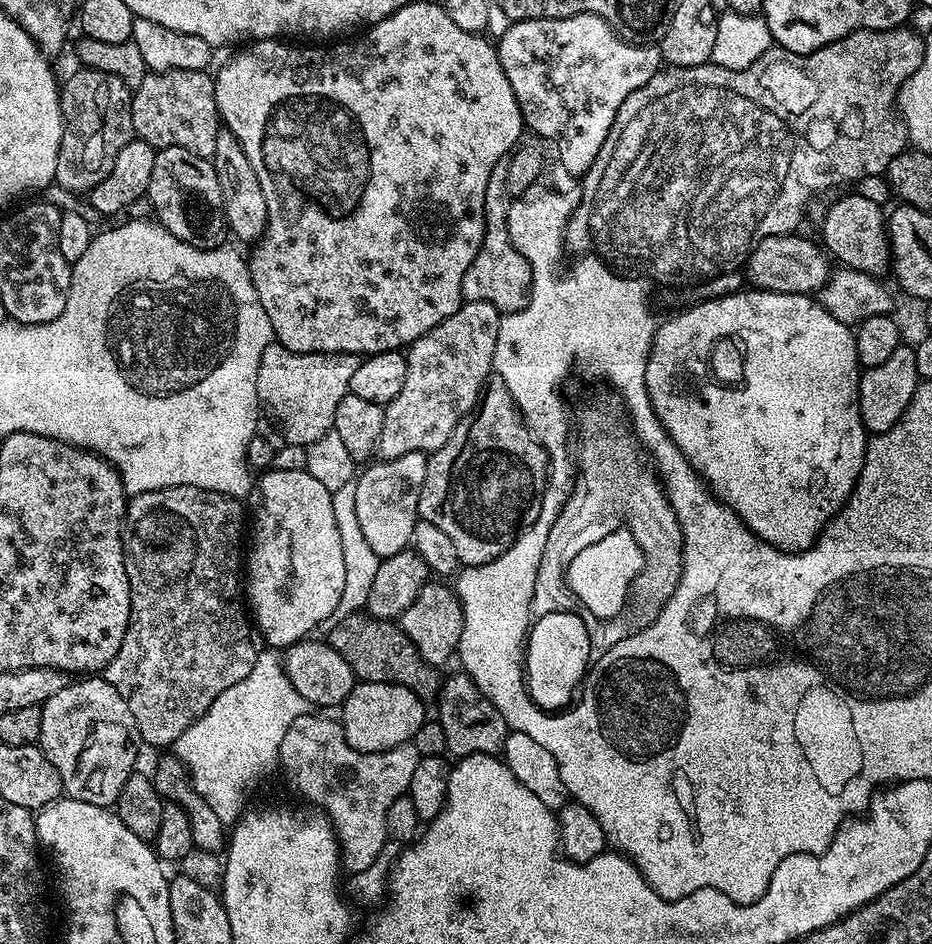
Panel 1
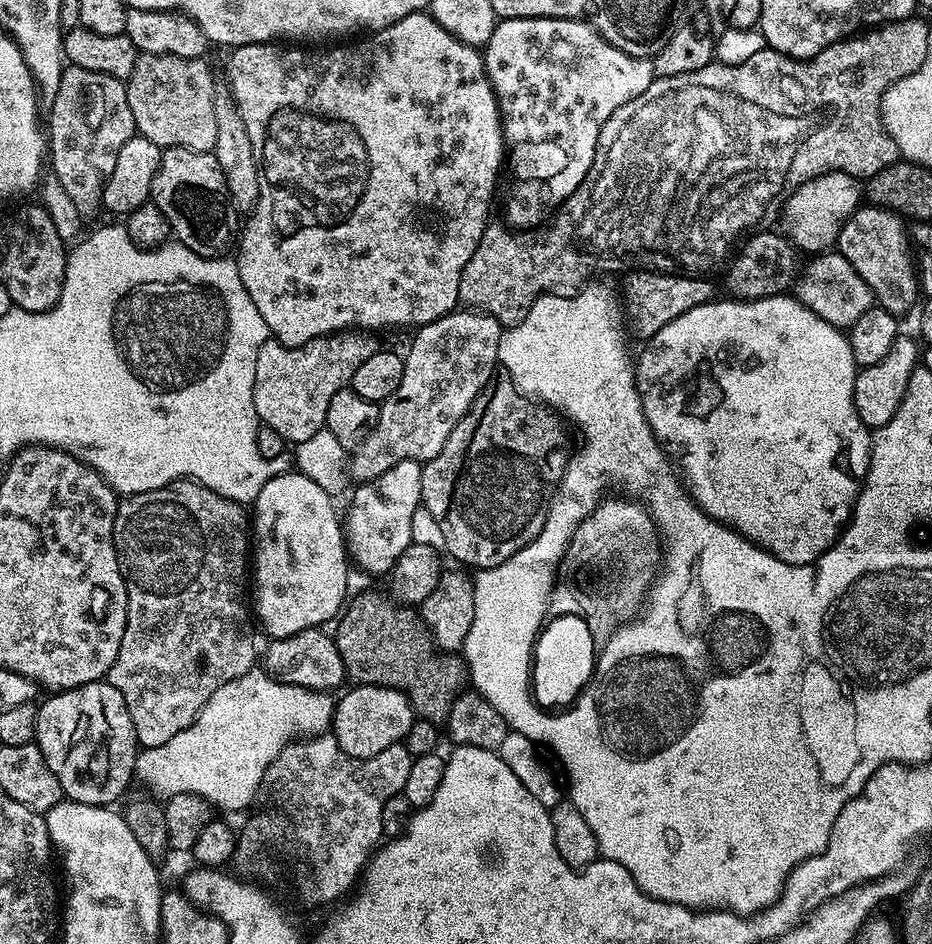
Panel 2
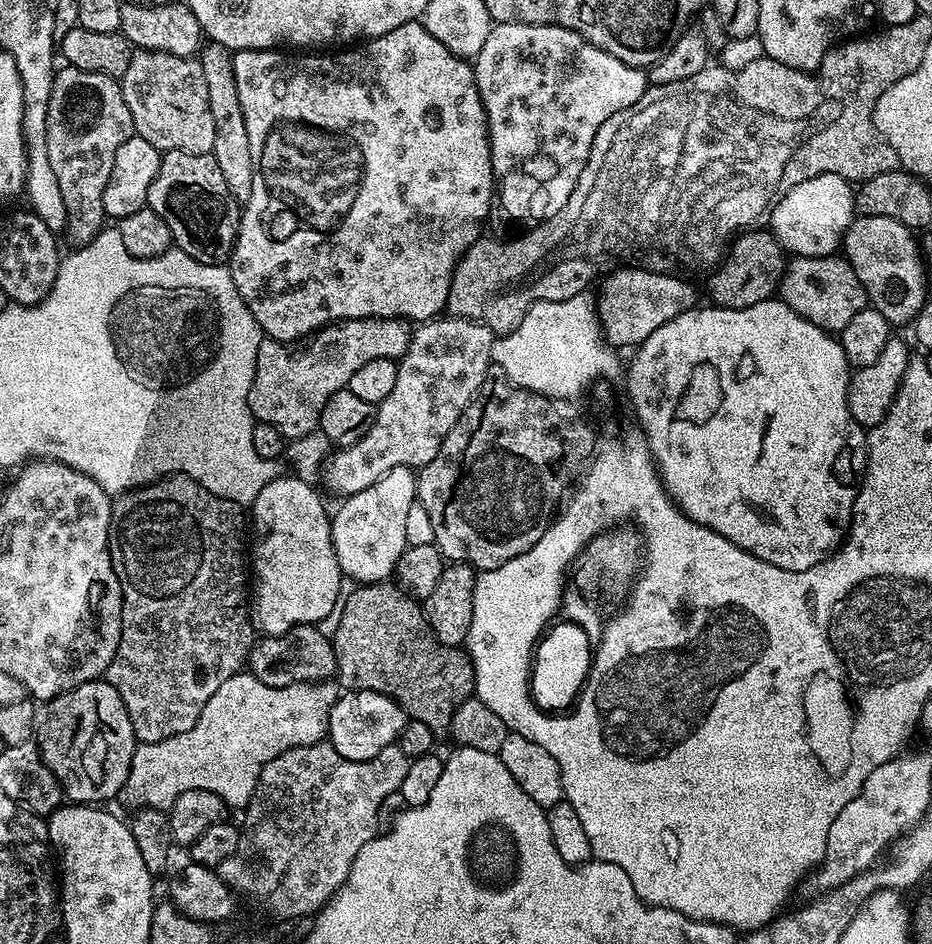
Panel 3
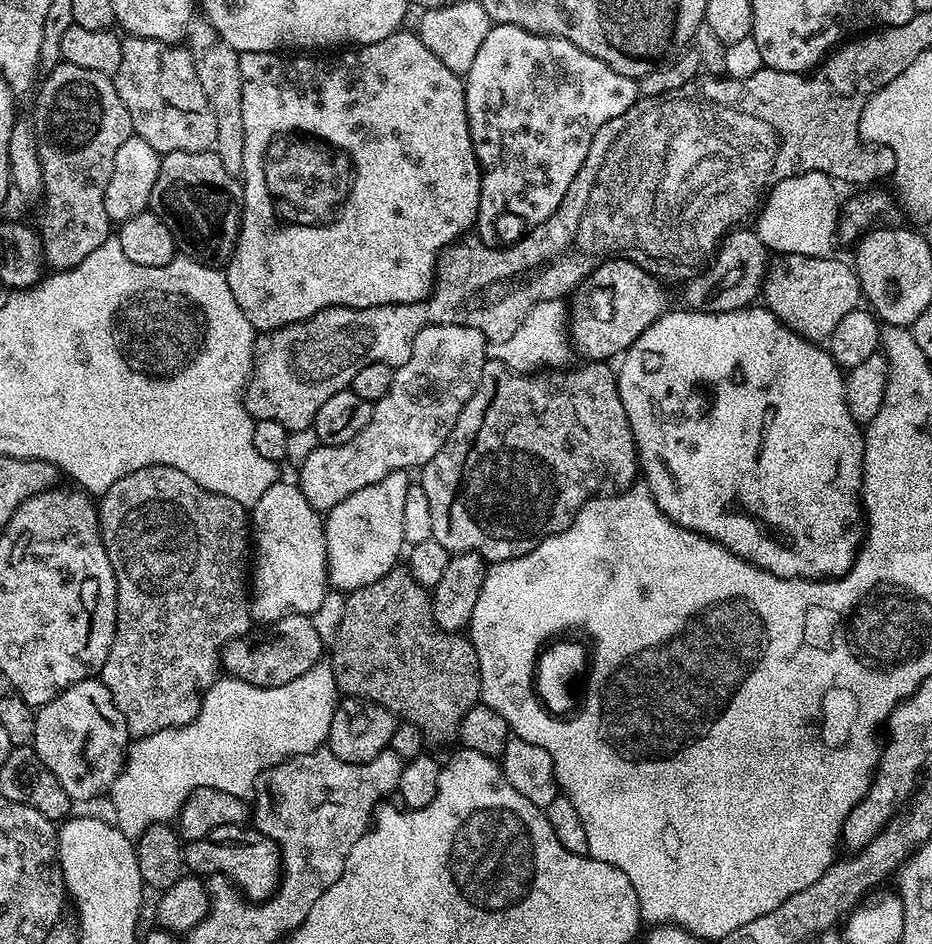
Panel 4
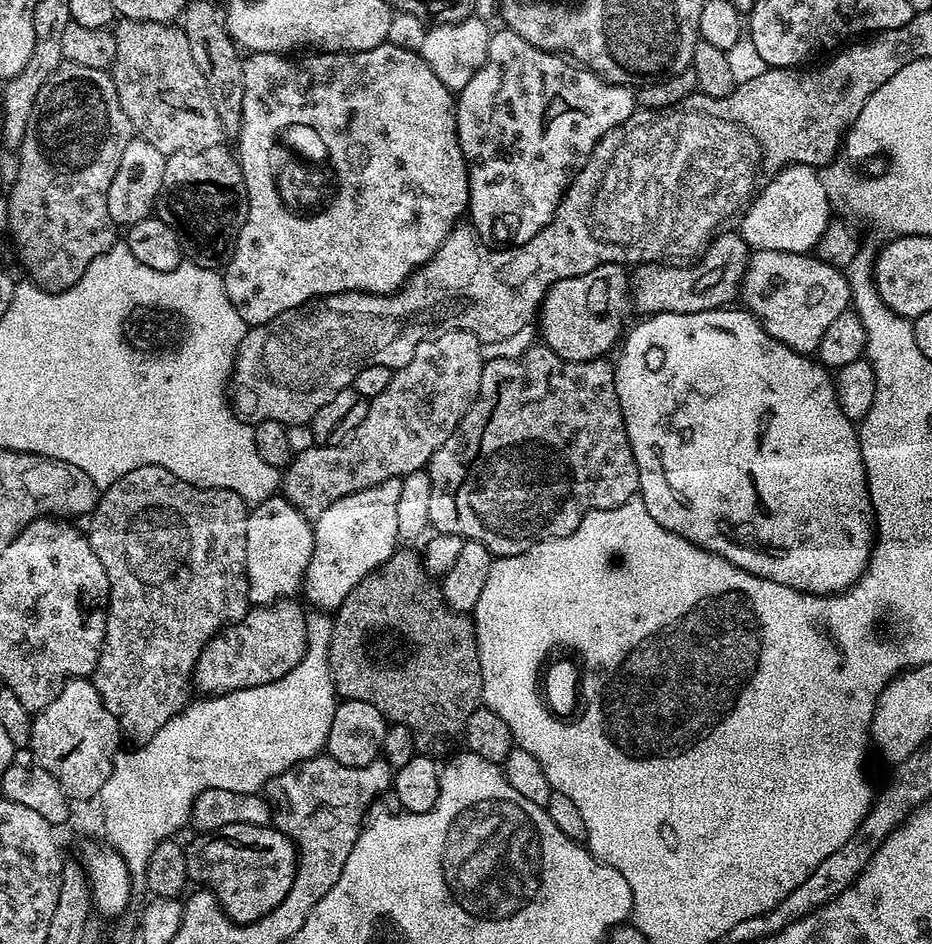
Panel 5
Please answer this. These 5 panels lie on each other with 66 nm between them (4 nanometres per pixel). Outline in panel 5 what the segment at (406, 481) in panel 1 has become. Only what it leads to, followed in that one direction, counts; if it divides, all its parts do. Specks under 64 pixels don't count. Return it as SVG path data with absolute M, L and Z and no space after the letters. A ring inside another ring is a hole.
M390 478L386 482L378 482L378 486L338 498L330 510L315 517L312 529L314 550L302 585L303 599L316 607L313 609L339 608L350 590L354 590L354 586L358 586L366 574L370 574L398 550L398 498L401 491L402 479Z

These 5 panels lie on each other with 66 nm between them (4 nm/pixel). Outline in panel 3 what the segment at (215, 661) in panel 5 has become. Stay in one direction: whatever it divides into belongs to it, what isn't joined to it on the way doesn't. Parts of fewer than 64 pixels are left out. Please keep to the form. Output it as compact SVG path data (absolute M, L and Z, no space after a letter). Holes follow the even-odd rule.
M303 624L281 636L264 636L261 641L249 652L247 663L252 675L266 686L285 688L291 684L314 684L336 675L331 639L324 637L315 624Z

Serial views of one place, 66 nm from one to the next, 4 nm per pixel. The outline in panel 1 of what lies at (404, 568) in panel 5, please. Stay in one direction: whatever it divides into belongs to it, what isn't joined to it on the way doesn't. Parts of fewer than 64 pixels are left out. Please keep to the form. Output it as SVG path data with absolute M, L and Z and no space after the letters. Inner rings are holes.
M367 614L348 616L327 633L326 640L338 654L342 654L342 658L346 658L346 662L350 662L361 681L401 684L417 692L421 698L435 697L439 693L442 680L436 673L439 671L420 657L414 642L391 620L379 620Z

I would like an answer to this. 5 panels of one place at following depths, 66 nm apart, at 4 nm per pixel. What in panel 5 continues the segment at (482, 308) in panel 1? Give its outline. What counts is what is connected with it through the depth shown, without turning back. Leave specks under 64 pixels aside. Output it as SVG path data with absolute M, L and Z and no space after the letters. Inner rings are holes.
M455 328L449 332L439 331L429 336L427 340L420 340L414 350L414 358L410 358L410 362L406 362L406 366L402 366L393 371L392 377L390 378L390 386L386 386L386 390L382 390L382 394L378 394L369 399L366 418L362 418L360 425L358 425L345 440L337 444L313 446L304 452L298 452L293 455L292 463L283 469L282 472L282 495L284 499L294 505L303 516L315 518L326 510L330 510L330 506L334 506L334 502L338 502L338 498L346 498L358 490L366 490L370 486L378 486L378 482L386 482L390 478L402 478L411 472L419 472L427 469L428 459L438 450L438 446L442 446L442 442L446 442L446 438L450 438L450 434L454 434L458 422L462 422L462 418L468 413L470 406L476 401L476 396L480 392L482 370L484 369L485 361L480 353L480 346L481 342L479 338L461 328Z

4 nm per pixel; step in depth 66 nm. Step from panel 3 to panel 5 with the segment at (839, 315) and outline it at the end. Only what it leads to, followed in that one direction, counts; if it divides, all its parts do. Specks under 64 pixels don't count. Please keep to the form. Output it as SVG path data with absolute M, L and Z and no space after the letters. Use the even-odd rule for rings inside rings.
M762 249L749 255L739 299L744 300L743 307L759 320L770 338L795 352L812 354L834 318L849 311L852 287L841 269L822 262L815 254Z

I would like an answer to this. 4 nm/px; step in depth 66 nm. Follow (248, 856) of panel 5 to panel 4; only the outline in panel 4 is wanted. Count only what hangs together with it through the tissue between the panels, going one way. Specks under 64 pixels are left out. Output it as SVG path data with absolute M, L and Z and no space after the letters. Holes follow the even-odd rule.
M222 826L218 830L210 830L210 834L206 834L206 838L198 838L197 840L187 841L182 848L184 854L184 862L187 871L192 874L199 874L201 877L210 876L227 876L245 897L252 902L263 902L269 900L276 888L280 884L280 874L282 871L282 861L280 859L280 847L270 838L266 838L255 827L241 826Z

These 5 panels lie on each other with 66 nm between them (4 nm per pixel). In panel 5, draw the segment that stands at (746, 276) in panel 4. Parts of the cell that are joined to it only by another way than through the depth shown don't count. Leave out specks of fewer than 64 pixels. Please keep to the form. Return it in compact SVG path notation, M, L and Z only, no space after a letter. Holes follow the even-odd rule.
M739 231L723 232L709 240L706 251L693 263L639 265L630 276L630 300L635 311L637 308L644 312L640 314L698 314L729 307L739 297L750 247Z

